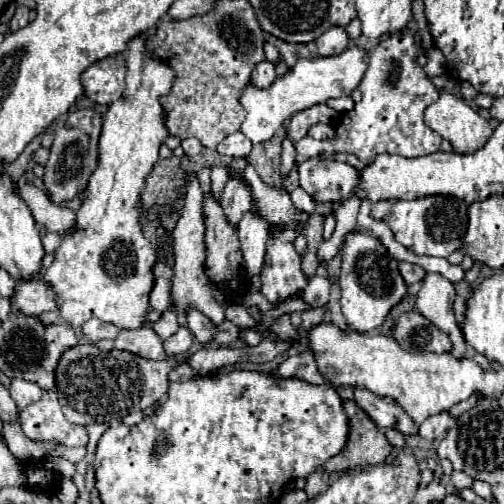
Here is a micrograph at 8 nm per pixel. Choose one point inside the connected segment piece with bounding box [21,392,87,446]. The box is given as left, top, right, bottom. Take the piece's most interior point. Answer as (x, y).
(43, 420)

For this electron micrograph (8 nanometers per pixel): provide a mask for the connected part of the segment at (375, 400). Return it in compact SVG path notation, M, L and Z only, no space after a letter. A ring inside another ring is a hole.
M355 388L353 400L357 402L359 408L363 408L377 422L377 426L381 426L381 428L395 426L405 436L417 434L415 422L405 414L405 410L401 410L401 406L397 402L385 402L381 396L373 394L367 388Z

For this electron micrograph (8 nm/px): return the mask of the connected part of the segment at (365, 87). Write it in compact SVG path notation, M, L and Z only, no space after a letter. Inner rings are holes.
M411 34L389 36L373 48L369 68L359 84L359 90L363 94L361 102L335 122L335 136L331 140L313 140L305 136L295 144L297 164L317 154L345 152L367 164L381 152L413 158L439 150L441 136L423 122L423 112L439 98L439 90L417 64L417 44Z

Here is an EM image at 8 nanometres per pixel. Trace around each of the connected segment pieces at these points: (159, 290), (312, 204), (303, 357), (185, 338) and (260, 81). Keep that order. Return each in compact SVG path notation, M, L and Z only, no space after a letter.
M159 260L155 264L155 286L153 286L153 292L151 292L151 308L149 308L149 314L147 314L149 322L157 322L161 318L161 314L169 308L171 278L173 278L173 270L167 268L163 260Z
M301 187L296 188L290 193L290 198L299 210L307 213L327 214L327 212L335 212L339 208L339 204L323 204L317 203L305 192Z
M301 352L287 358L271 374L275 378L299 378L309 384L321 384L321 374L317 370L317 364L311 352Z
M179 326L179 330L173 336L163 340L163 348L169 356L177 356L177 354L187 352L191 348L191 342L193 342L191 332L185 326Z
M267 60L259 62L253 70L253 76L251 76L251 84L257 86L257 88L269 88L273 84L273 80L277 78L275 74L275 66Z

